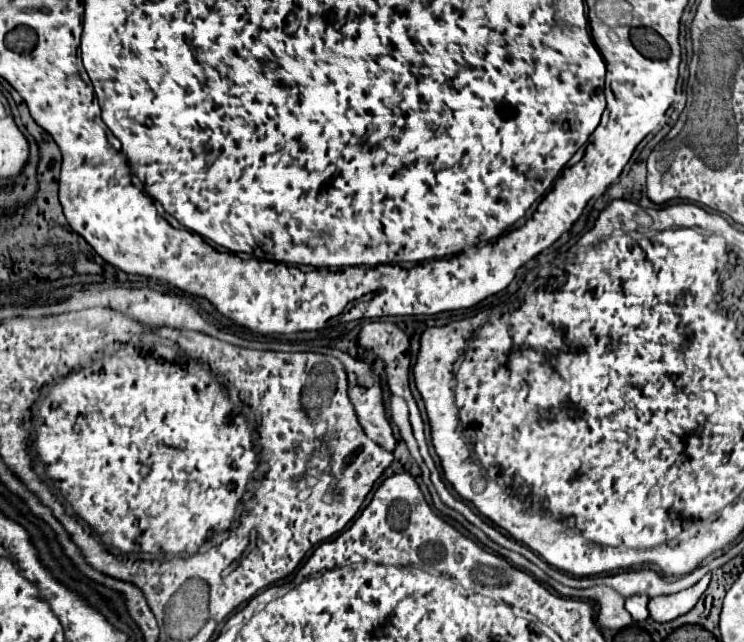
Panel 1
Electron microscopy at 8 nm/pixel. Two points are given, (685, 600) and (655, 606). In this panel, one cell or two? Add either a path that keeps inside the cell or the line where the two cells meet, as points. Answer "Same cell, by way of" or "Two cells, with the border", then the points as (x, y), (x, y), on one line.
Same cell, by way of (670, 600)

